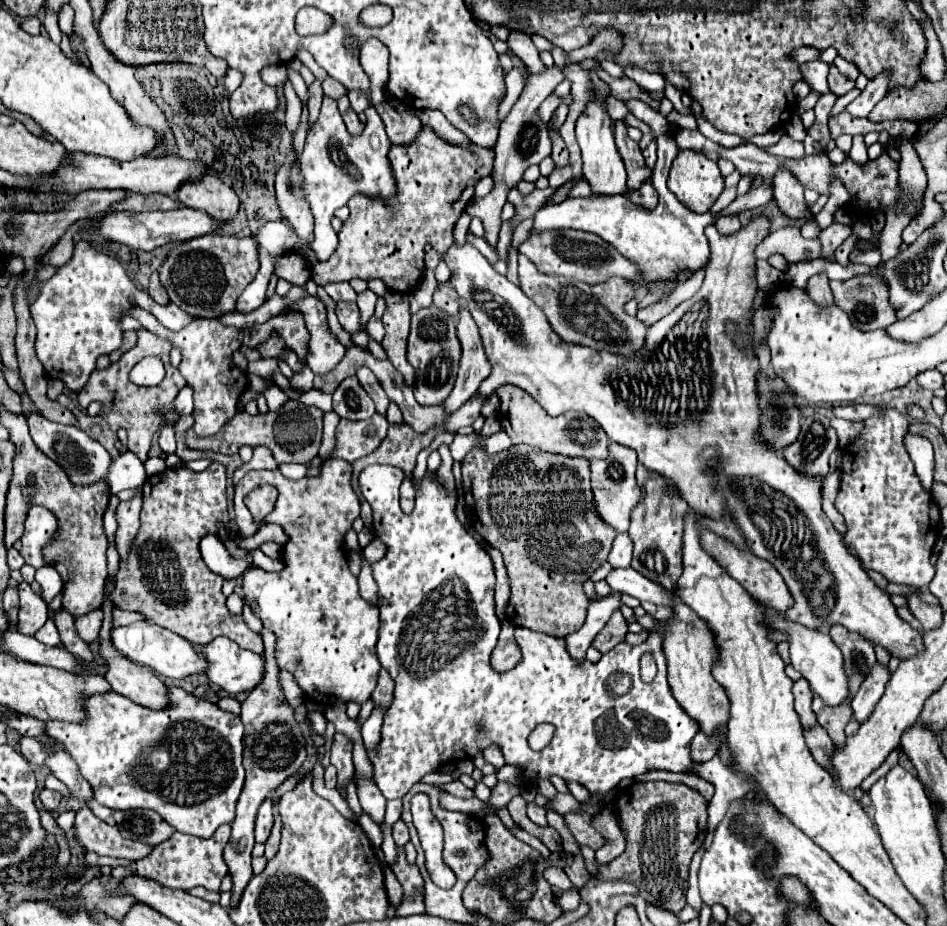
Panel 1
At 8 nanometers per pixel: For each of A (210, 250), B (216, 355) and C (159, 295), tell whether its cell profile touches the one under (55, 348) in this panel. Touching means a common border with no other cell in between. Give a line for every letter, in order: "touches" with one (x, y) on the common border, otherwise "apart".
A: touches (182, 309)
B: touches (159, 319)
C: touches (156, 300)

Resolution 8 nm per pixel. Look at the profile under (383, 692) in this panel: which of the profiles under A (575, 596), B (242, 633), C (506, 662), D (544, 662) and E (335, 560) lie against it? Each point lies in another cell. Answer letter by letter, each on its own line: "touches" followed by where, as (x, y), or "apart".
A: apart
B: apart
C: apart
D: touches (393, 687)
E: touches (376, 683)

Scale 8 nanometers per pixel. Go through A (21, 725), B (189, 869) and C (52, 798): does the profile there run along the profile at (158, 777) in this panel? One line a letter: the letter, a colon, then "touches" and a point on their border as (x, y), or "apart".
A: touches (43, 731)
B: touches (202, 836)
C: apart

